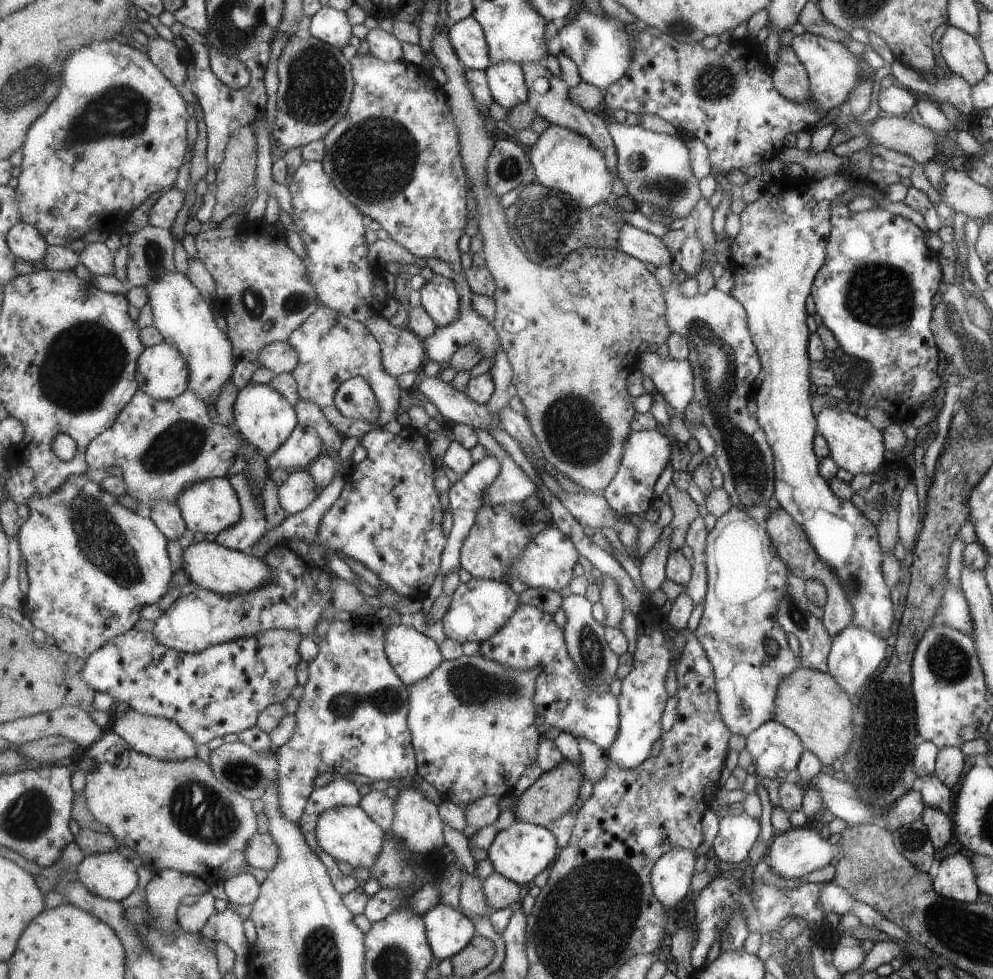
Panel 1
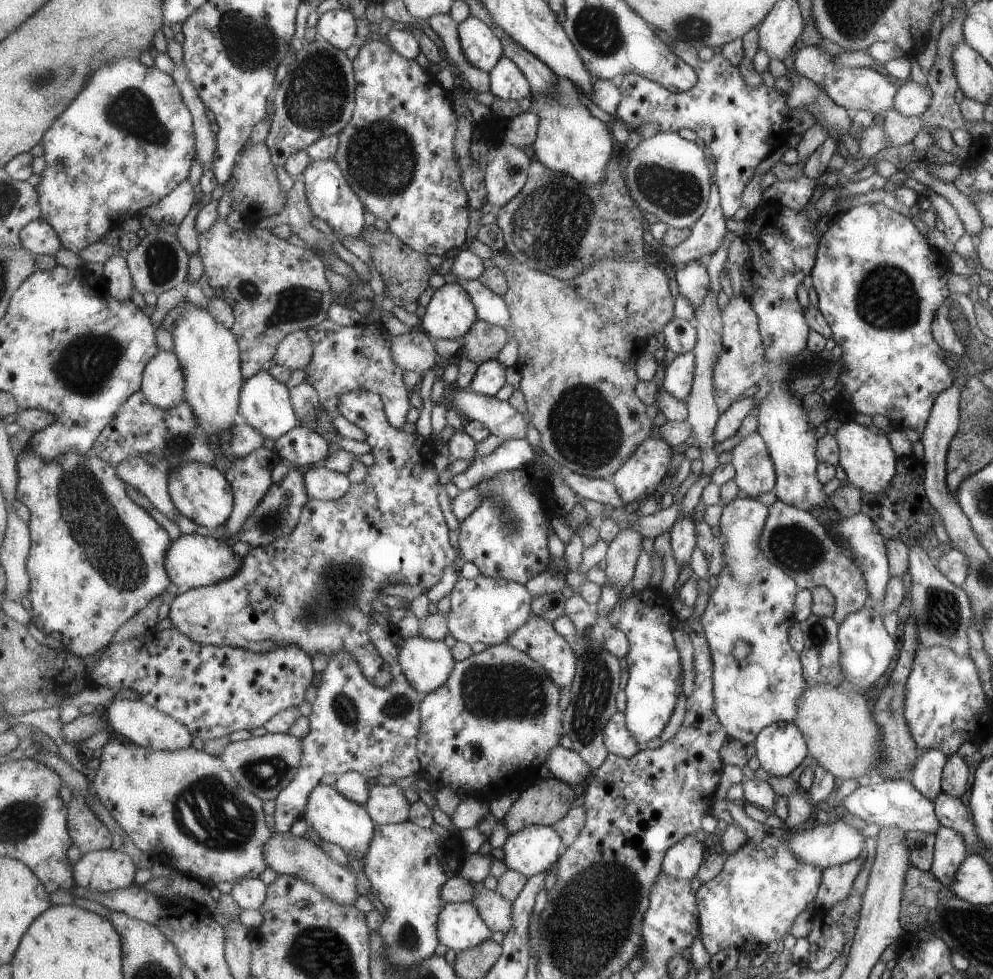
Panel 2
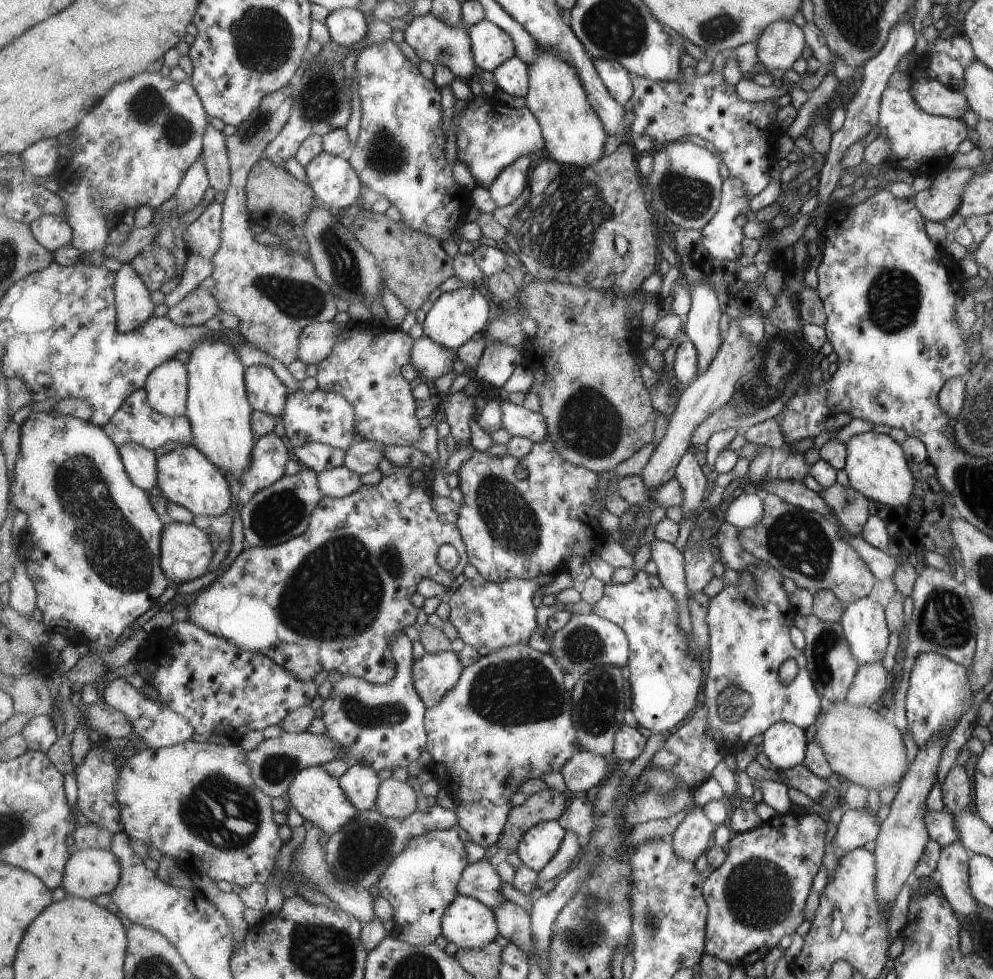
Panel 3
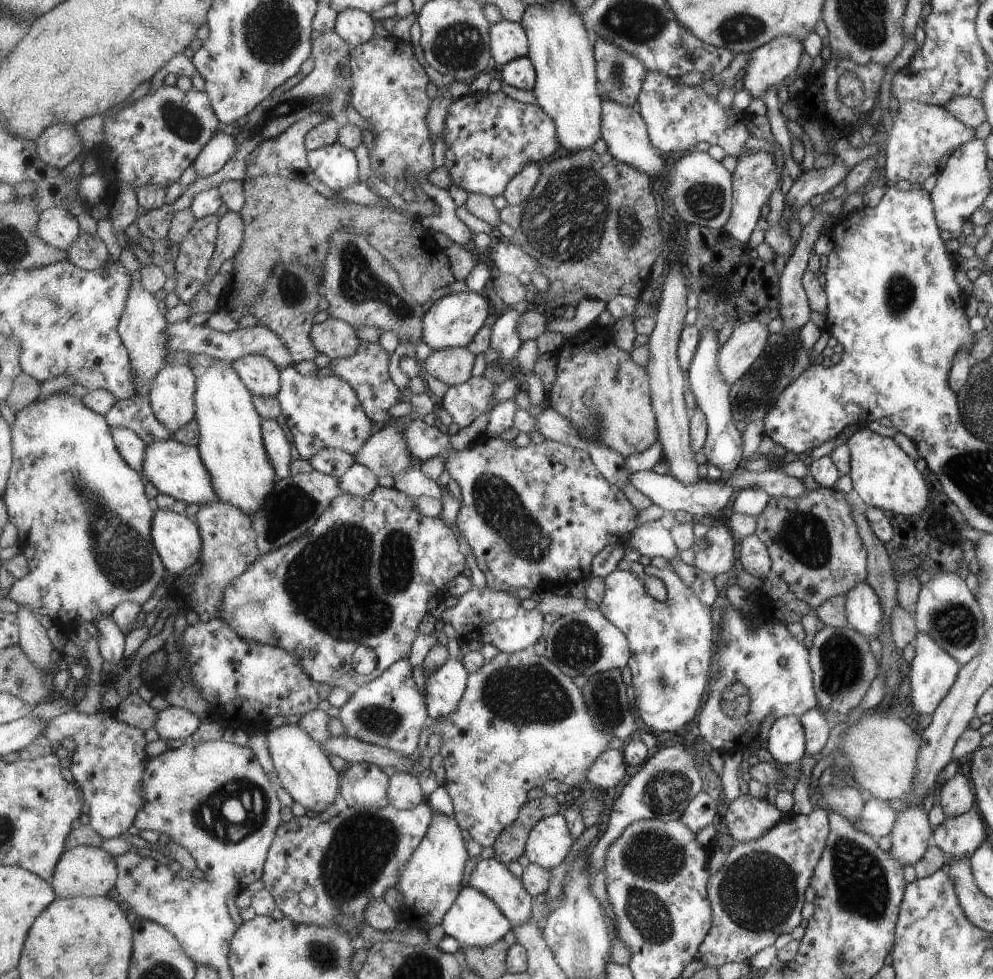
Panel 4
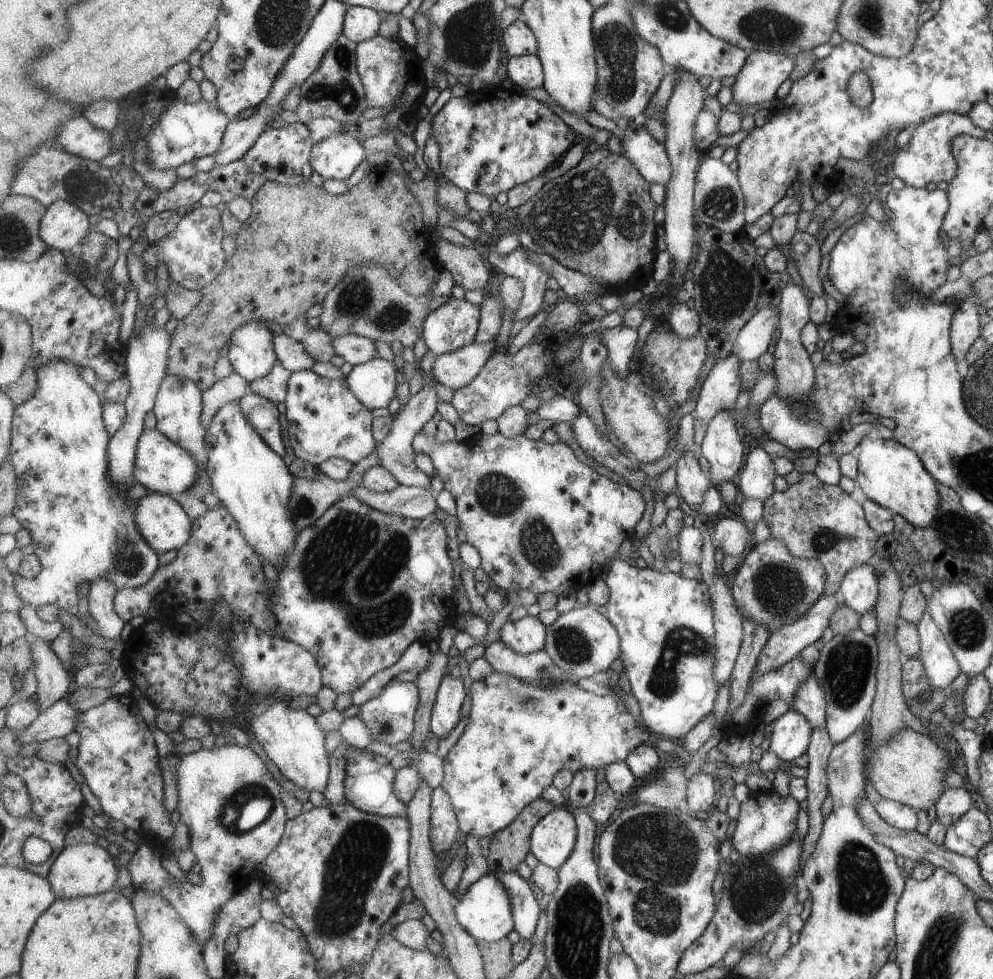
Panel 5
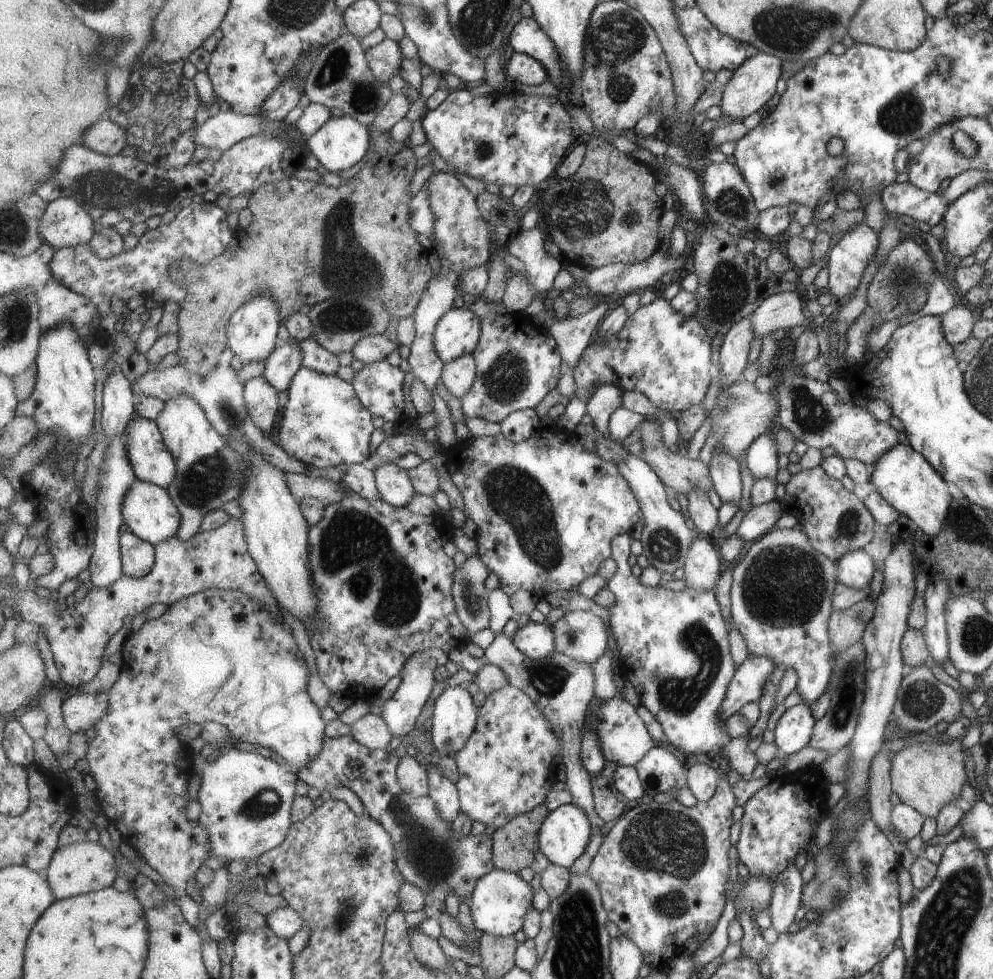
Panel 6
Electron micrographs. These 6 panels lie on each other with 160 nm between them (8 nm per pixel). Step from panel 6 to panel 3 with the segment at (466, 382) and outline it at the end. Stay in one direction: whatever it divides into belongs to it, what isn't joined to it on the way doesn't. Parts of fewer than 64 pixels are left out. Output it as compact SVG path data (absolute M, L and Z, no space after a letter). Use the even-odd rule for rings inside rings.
M423 334L415 341L412 348L413 368L423 379L434 381L449 372L453 372L453 362L459 359L458 352L454 355L449 347L435 342Z

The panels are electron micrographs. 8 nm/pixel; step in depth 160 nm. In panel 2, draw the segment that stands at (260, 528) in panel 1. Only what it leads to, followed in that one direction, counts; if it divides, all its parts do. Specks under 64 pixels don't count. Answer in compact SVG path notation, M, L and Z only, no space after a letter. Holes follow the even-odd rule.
M266 447L258 448L251 454L244 457L239 457L235 462L226 470L226 477L232 484L235 493L235 506L233 514L226 522L225 526L228 531L227 540L231 540L233 535L236 535L242 528L243 524L249 515L252 515L254 508L264 499L264 496L270 491L273 484L272 468L277 464L284 462L284 458L275 450Z

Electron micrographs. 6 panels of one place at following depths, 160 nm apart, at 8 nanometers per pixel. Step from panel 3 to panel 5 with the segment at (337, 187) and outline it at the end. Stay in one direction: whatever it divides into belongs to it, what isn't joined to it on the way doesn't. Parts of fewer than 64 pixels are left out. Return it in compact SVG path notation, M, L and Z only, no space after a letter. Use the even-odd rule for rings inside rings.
M351 132L337 133L314 143L311 164L324 179L349 178L368 157L369 152Z

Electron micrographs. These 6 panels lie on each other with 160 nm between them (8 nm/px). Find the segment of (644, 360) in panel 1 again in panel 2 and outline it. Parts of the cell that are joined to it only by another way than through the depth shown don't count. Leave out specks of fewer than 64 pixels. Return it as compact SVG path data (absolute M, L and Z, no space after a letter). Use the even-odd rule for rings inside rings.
M687 351L678 354L665 368L662 387L676 399L683 401L689 394L694 377L694 354Z

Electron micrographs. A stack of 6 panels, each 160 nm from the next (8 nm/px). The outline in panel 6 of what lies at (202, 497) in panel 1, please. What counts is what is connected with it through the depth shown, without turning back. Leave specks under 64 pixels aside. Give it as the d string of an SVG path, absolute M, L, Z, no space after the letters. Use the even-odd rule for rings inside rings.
M135 417L124 434L127 456L137 478L169 488L178 474L177 460L167 448L158 422Z

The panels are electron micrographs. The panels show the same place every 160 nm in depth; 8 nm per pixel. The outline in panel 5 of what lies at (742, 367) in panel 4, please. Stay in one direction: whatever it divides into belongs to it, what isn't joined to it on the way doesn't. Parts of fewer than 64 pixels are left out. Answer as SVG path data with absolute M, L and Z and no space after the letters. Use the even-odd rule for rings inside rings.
M778 305L760 308L738 330L733 352L740 362L755 361L767 350L773 332L778 328Z

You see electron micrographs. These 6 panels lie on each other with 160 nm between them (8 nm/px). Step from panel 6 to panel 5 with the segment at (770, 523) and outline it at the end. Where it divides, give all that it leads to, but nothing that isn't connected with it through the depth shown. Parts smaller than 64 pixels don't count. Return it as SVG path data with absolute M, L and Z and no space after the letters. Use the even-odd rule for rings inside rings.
M720 518L710 532L710 539L715 547L719 547L724 555L738 558L745 550L752 537L751 528L743 521L731 518Z

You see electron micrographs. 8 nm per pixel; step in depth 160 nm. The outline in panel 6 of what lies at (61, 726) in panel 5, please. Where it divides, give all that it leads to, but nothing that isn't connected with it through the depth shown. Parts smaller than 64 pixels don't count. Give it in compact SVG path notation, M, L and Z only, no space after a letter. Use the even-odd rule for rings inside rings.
M78 693L69 697L62 706L67 728L73 733L87 732L105 718L109 703L110 693Z

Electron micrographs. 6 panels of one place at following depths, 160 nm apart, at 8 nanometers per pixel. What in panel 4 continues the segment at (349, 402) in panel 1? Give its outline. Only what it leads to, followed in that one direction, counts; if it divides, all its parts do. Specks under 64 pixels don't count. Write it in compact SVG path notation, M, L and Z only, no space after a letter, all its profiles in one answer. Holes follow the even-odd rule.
M395 486L391 488L377 487L370 495L357 496L341 493L319 517L319 520L309 529L308 533L292 540L289 544L270 552L260 554L260 557L249 567L249 570L227 585L224 601L220 608L219 619L231 625L244 638L261 644L275 645L291 652L304 662L306 671L319 683L325 683L332 688L345 686L349 683L367 684L379 678L388 668L401 659L409 658L411 646L417 638L417 628L423 622L425 614L429 613L429 600L441 596L441 590L447 582L457 578L461 570L465 570L465 554L459 550L459 541L453 530L440 517L425 516L416 505L413 497L401 492Z

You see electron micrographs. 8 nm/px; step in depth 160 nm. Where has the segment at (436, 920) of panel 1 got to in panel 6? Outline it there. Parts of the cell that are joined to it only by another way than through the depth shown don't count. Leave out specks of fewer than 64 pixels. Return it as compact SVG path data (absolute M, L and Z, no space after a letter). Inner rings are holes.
M503 869L492 870L478 880L472 894L472 913L476 927L483 932L497 936L511 936L523 930L527 913L533 908L535 890L529 882L521 878L521 874Z

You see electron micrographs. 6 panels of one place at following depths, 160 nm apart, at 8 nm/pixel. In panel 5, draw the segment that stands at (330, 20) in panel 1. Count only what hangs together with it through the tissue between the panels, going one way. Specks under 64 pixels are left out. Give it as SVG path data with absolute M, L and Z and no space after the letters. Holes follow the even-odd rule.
M353 5L349 7L344 20L344 33L351 40L360 43L379 34L381 22L383 20L377 9Z

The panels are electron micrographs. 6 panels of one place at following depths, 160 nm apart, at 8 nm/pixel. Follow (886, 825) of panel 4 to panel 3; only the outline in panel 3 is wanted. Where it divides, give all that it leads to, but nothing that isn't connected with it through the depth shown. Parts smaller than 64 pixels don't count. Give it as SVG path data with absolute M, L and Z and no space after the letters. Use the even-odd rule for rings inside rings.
M848 809L840 817L833 838L833 846L839 852L847 852L862 847L865 842L874 840L879 832L879 819L867 811Z

